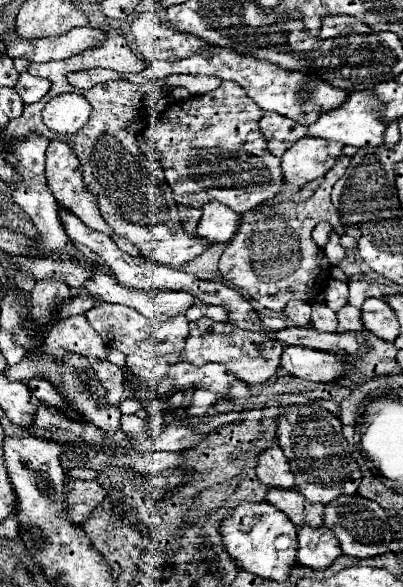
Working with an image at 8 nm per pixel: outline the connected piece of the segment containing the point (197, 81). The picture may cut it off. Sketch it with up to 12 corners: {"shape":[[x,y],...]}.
{"shape":[[170,76],[170,86],[184,86],[192,94],[216,90],[222,82],[212,76]]}

